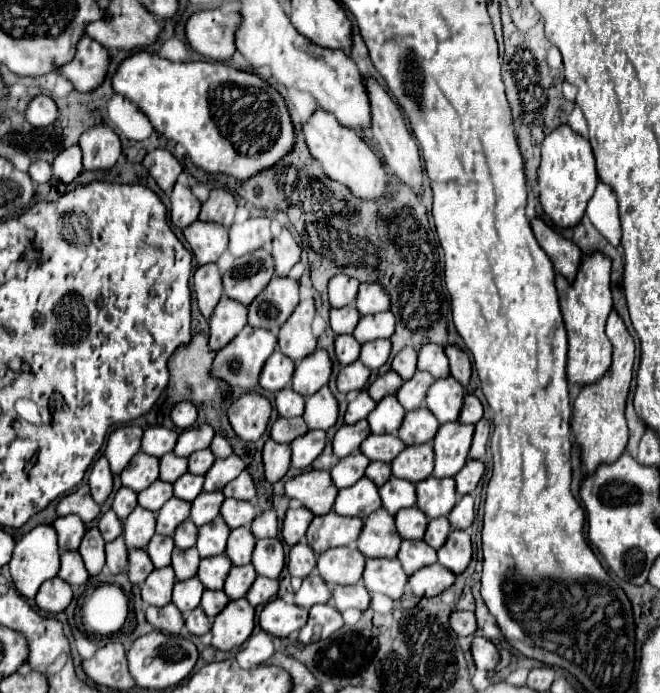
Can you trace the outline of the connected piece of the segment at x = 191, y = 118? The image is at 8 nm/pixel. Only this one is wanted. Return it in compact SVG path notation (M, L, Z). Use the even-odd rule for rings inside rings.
M139 50L117 66L115 74L111 76L111 86L117 94L129 98L141 108L141 112L145 112L155 132L163 134L167 140L183 144L193 164L203 168L205 172L223 172L243 180L259 170L273 166L293 148L293 124L289 120L283 98L259 76L241 72L229 64L171 62L155 52ZM273 142L277 142L277 156L263 156Z

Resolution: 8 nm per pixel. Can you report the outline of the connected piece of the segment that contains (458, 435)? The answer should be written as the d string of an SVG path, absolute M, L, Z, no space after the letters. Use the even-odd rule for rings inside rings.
M447 422L439 426L433 440L435 448L433 476L437 478L455 476L463 468L471 446L473 430L475 428L471 424L461 424L461 422Z

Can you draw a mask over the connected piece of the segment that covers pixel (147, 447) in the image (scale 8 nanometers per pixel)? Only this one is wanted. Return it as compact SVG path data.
M155 426L155 428L147 428L141 440L141 452L149 454L149 456L157 456L161 458L163 454L171 452L175 442L177 442L177 432L167 430L163 426Z

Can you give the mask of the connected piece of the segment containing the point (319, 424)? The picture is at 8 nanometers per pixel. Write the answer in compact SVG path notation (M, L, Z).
M327 386L317 390L313 396L305 398L305 412L303 420L309 426L309 430L329 430L339 414L339 406L335 396Z

